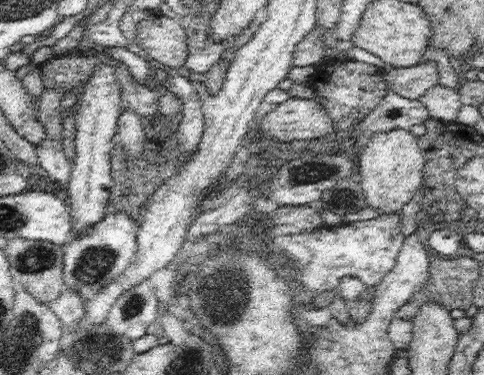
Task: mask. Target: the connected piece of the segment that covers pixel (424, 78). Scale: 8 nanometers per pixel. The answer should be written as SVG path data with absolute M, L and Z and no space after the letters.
M429 55L419 64L410 67L395 68L383 71L387 88L393 89L403 98L417 100L439 82L439 68Z

